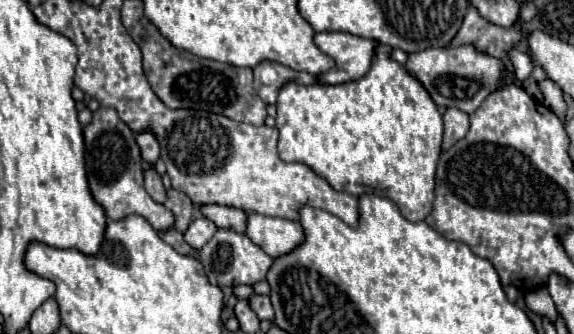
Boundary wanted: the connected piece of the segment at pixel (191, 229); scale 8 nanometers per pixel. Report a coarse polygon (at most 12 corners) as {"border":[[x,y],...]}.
{"border":[[206,216],[194,218],[184,240],[200,250],[214,234],[216,224]]}

